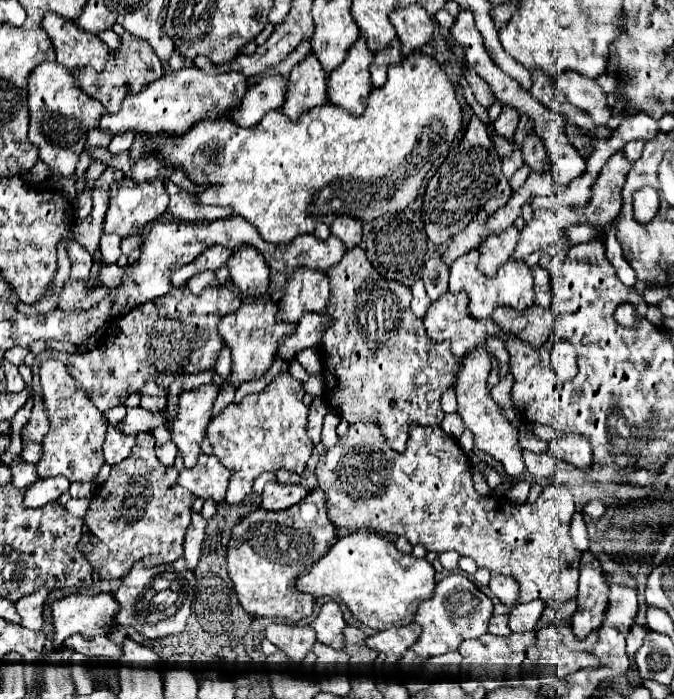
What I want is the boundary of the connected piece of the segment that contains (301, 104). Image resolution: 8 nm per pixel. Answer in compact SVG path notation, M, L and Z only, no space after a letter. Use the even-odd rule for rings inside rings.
M308 54L288 78L282 114L286 114L292 122L298 122L304 112L322 106L326 102L326 80L328 76L316 56Z

